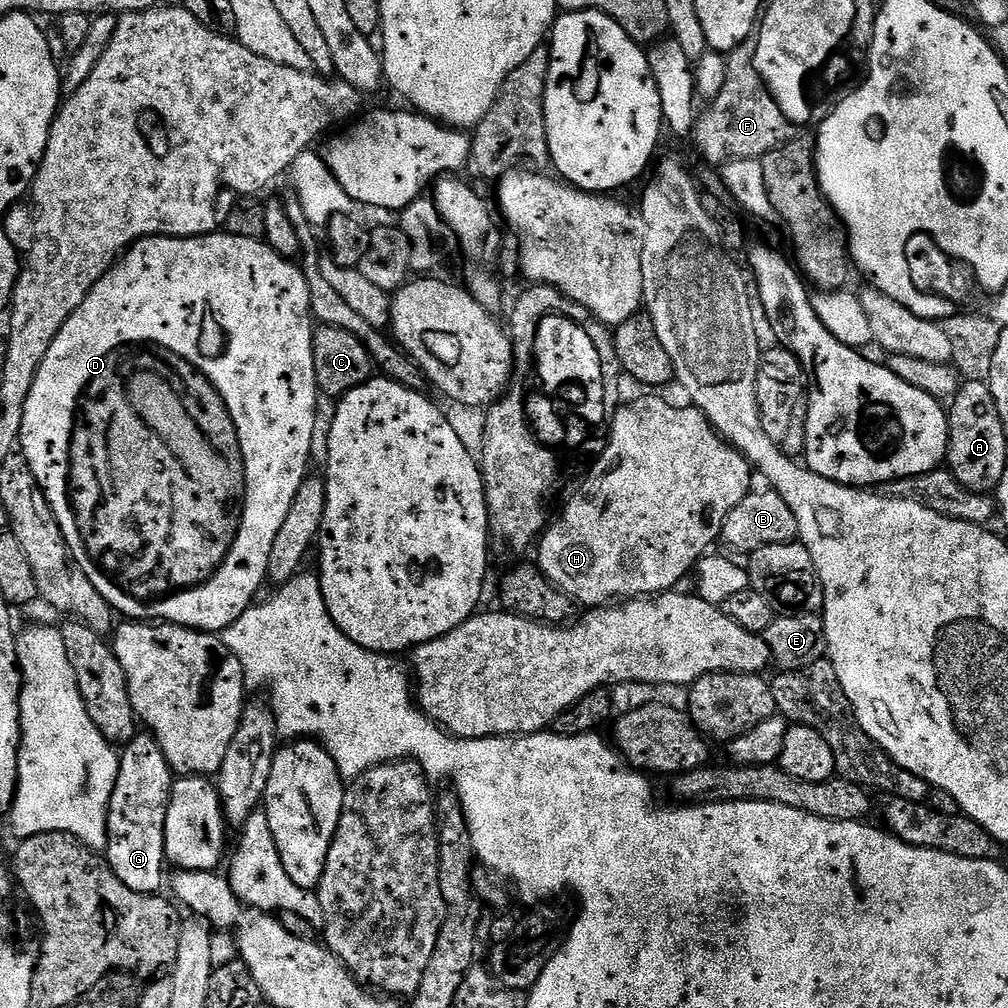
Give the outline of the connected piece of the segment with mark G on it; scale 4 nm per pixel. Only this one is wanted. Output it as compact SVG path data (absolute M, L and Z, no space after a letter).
M138 734L119 753L120 769L108 803L108 865L130 890L153 894L165 887L164 823L174 773L166 762L155 736Z

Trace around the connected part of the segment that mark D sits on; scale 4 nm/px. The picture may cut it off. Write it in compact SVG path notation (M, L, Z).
M217 230L211 236L149 236L146 240L138 240L93 286L88 297L82 302L82 306L74 310L74 314L64 323L62 330L58 330L58 338L54 338L50 350L46 350L46 358L42 358L42 366L34 378L34 386L30 386L30 398L26 398L26 414L22 414L18 448L24 453L26 462L30 462L30 470L34 470L34 478L38 478L38 486L44 491L46 502L62 530L62 538L66 538L66 546L70 550L73 562L79 566L82 574L86 574L86 578L109 604L113 613L120 615L121 612L129 621L177 624L183 628L195 628L197 632L220 634L247 608L253 607L257 599L255 596L268 580L270 550L274 550L274 538L278 538L282 530L282 522L286 522L286 514L290 514L294 494L298 494L302 482L309 475L308 459L312 456L312 439L316 436L318 389L314 374L314 350L312 349L314 321L310 306L310 290L306 286L303 271L292 264L295 263L289 257L279 256L263 240L234 236L227 230Z

